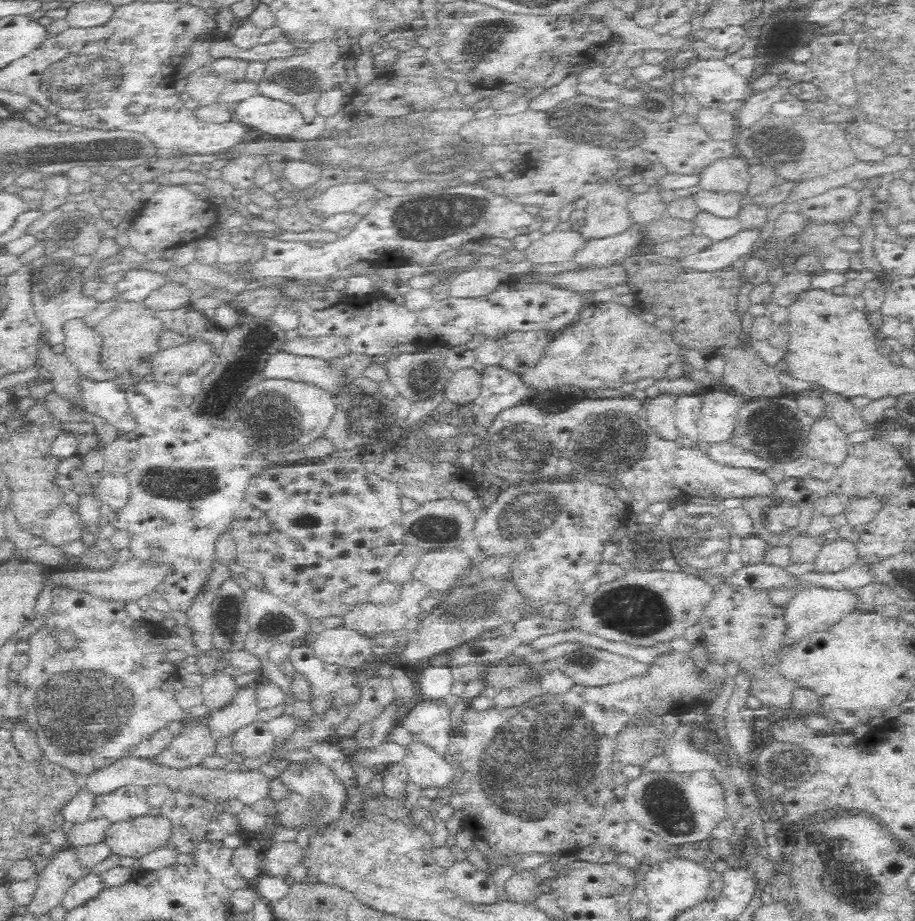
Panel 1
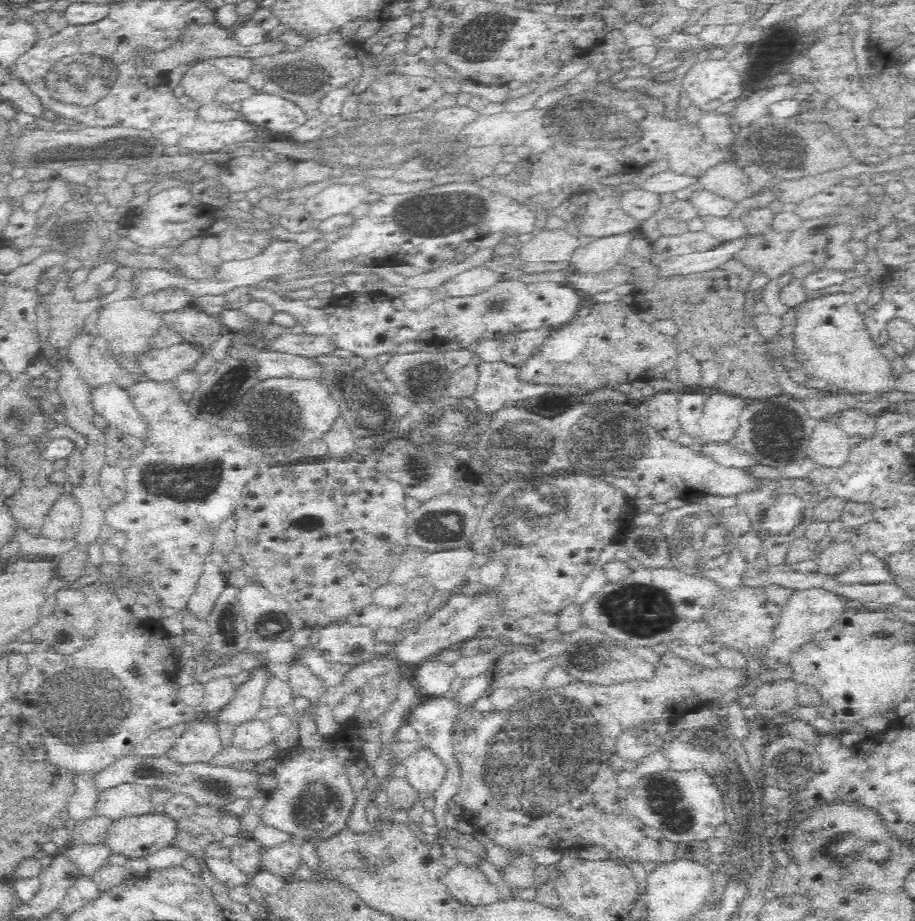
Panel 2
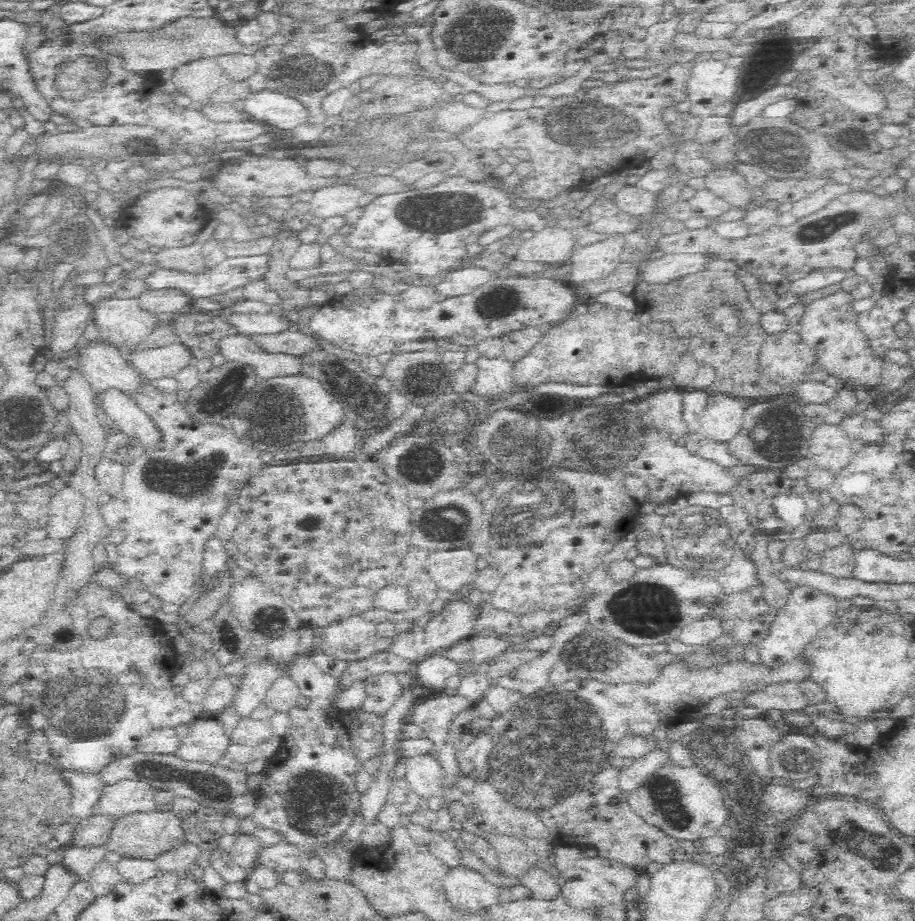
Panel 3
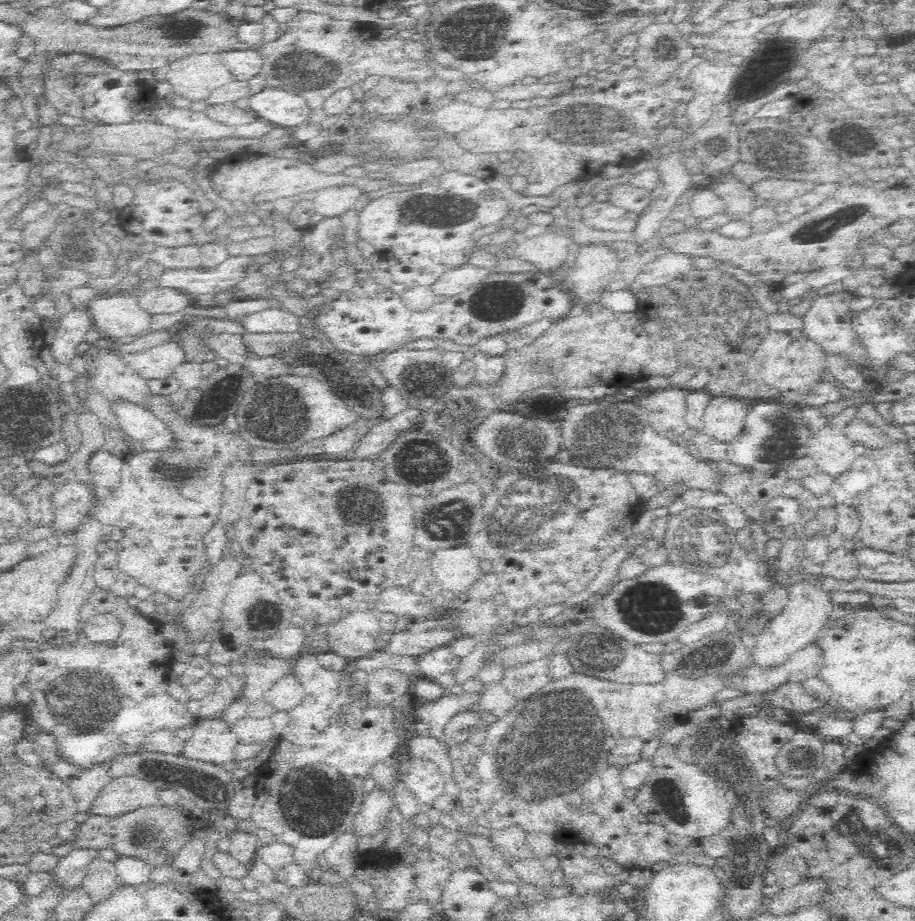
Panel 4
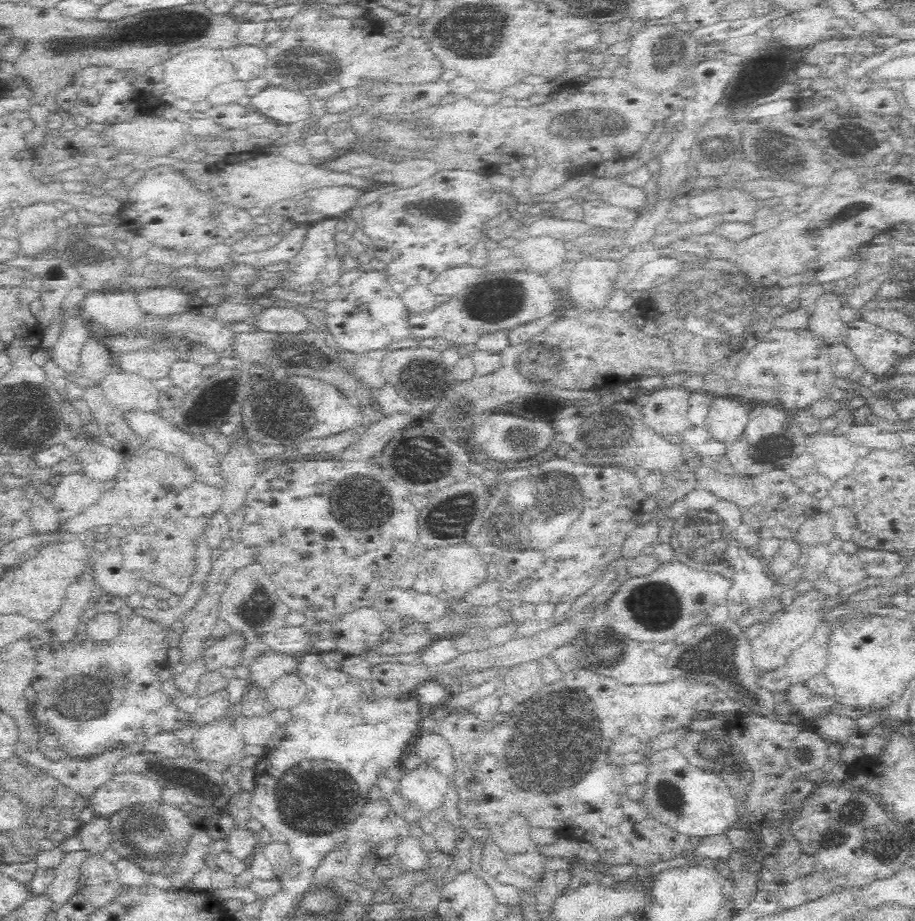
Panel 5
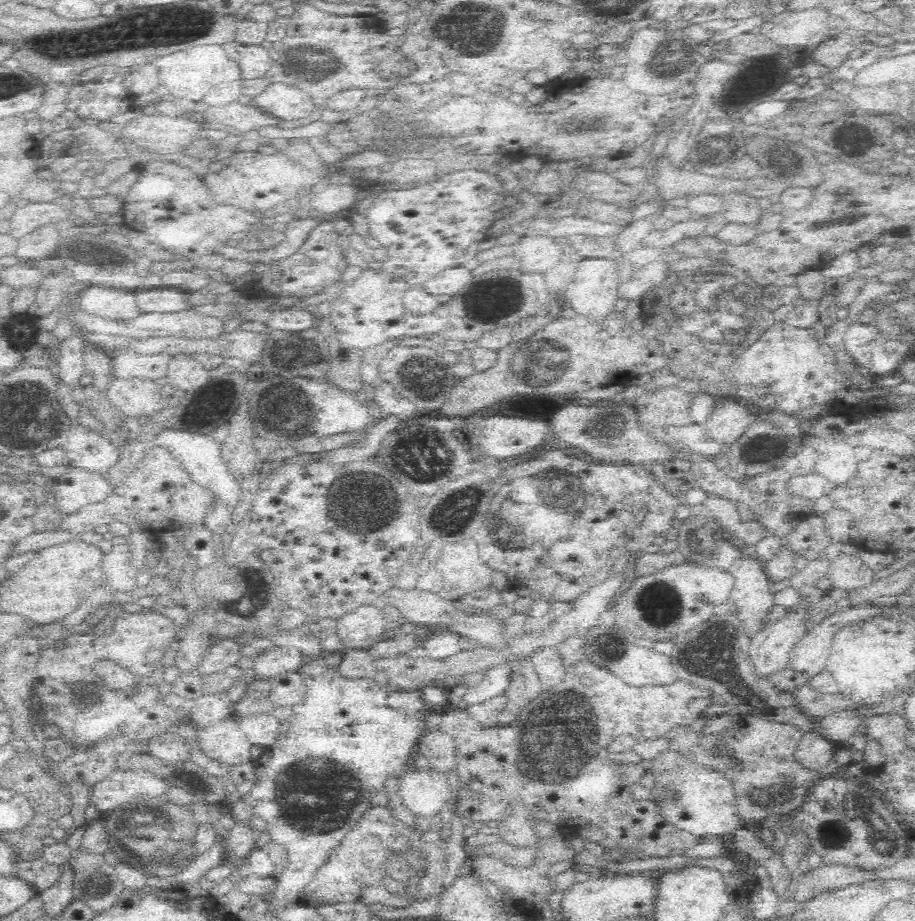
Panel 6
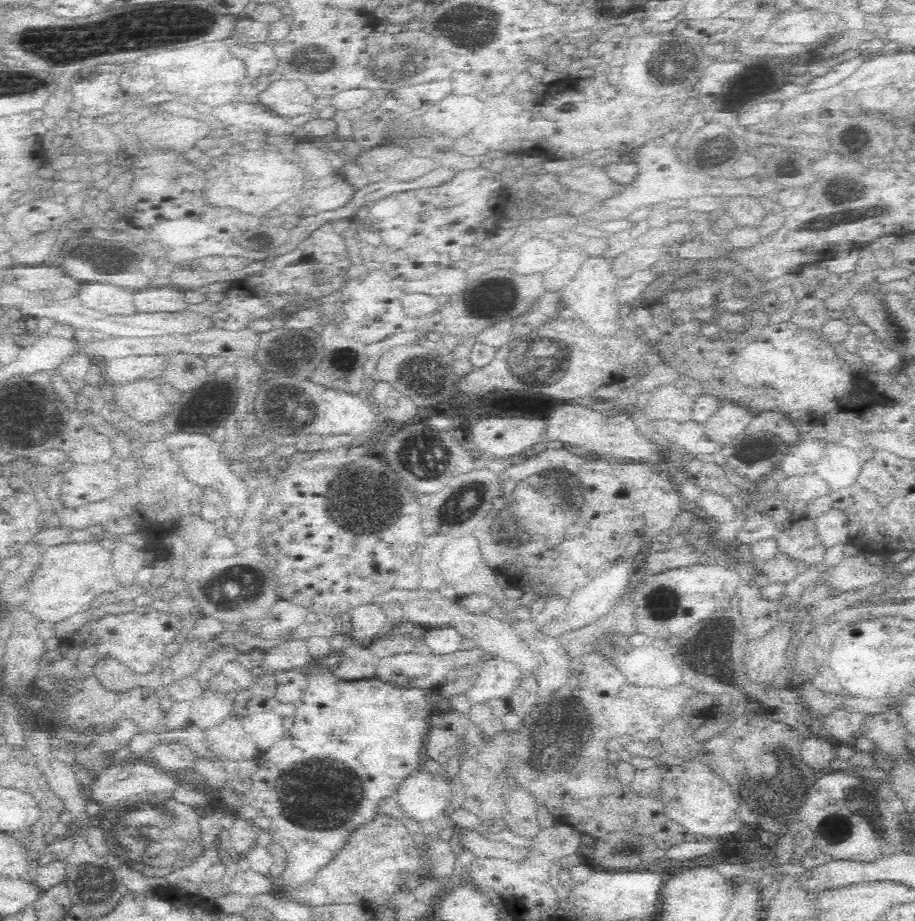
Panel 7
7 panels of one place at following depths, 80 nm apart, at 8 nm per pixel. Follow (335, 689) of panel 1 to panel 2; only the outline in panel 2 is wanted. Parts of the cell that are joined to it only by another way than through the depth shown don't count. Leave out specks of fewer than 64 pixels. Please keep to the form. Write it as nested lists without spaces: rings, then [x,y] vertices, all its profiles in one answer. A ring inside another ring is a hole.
[[[313,647],[298,649],[296,651],[297,659],[303,660],[310,669],[314,670],[318,677],[328,681],[328,685],[340,685],[345,675],[351,670],[352,666],[324,659]]]

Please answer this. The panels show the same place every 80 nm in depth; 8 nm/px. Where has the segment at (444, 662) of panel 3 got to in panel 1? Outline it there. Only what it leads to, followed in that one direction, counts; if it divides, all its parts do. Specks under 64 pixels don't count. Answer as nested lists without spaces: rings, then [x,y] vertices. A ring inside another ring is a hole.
[[[426,666],[415,678],[420,699],[444,700],[450,694],[452,672],[446,666]]]

